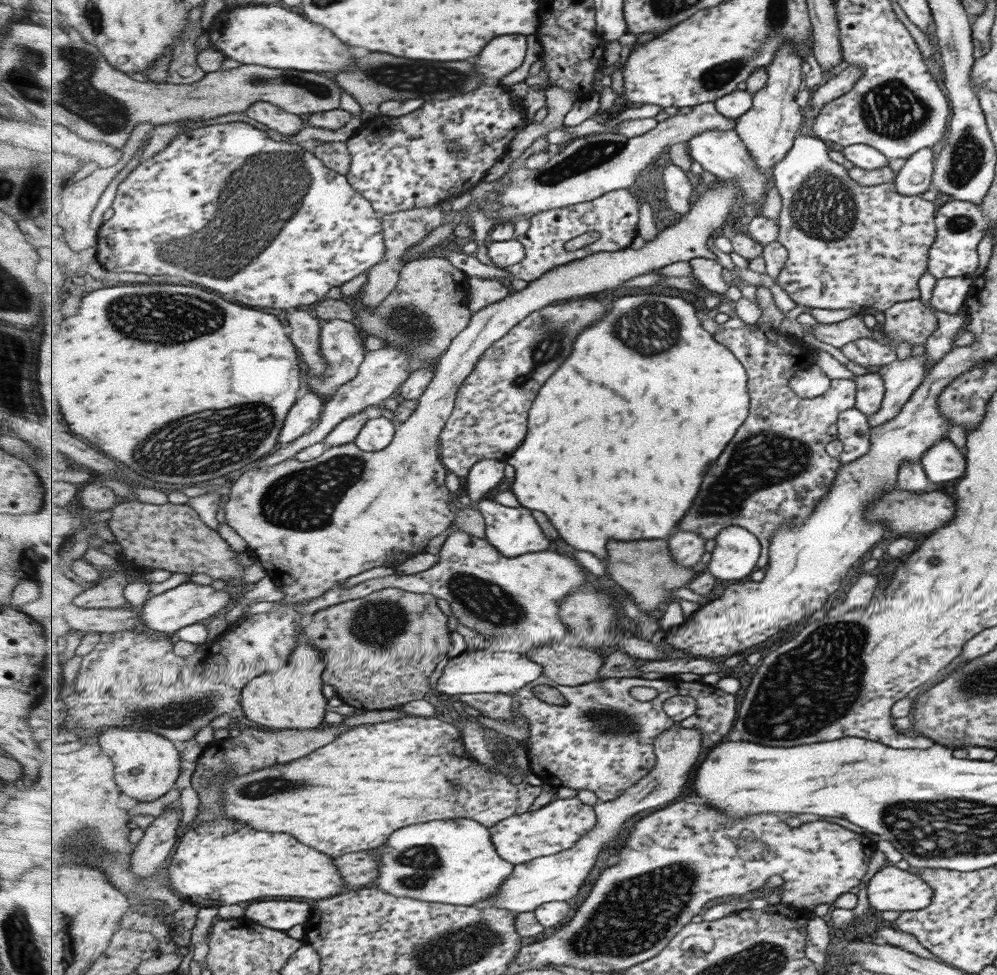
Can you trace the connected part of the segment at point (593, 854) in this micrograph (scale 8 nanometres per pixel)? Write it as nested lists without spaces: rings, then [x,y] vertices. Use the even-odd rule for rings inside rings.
[[[675,724],[671,729],[661,733],[654,743],[657,756],[655,769],[638,784],[628,788],[628,790],[625,791],[625,794],[622,794],[619,798],[616,798],[611,802],[599,802],[599,804],[595,805],[593,808],[598,821],[596,828],[589,832],[589,834],[586,834],[582,840],[569,850],[564,850],[563,852],[551,856],[543,856],[541,858],[536,858],[531,862],[516,865],[512,872],[513,876],[501,886],[501,890],[498,890],[498,893],[494,897],[488,898],[485,900],[485,903],[481,905],[484,907],[506,908],[507,910],[518,914],[536,911],[540,905],[545,905],[551,902],[567,902],[567,900],[575,898],[575,896],[581,892],[579,888],[585,884],[589,872],[595,868],[595,864],[597,864],[597,860],[599,860],[599,852],[601,852],[605,846],[607,846],[608,850],[608,846],[611,846],[611,844],[615,842],[615,836],[617,836],[617,838],[621,836],[621,830],[625,828],[625,824],[627,824],[629,820],[633,820],[635,816],[641,818],[641,814],[647,815],[647,812],[659,812],[661,808],[665,809],[671,802],[679,800],[679,798],[689,790],[687,780],[693,778],[695,768],[691,767],[693,764],[697,764],[697,760],[699,760],[699,756],[701,756],[701,750],[705,747],[704,739],[705,734],[701,731],[691,727],[683,727],[680,726],[680,724]]]

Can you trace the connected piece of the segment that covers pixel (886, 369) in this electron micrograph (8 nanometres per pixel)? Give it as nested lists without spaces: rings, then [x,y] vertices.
[[[922,355],[910,356],[903,360],[896,358],[875,372],[882,378],[884,396],[879,409],[866,417],[869,427],[885,424],[895,418],[903,404],[921,384],[926,371],[924,355]]]

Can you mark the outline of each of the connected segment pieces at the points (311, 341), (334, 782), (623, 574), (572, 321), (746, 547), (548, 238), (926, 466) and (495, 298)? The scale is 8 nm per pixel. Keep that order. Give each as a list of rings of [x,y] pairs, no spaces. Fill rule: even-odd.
[[[291,310],[287,314],[289,324],[293,326],[293,344],[299,348],[303,361],[309,366],[314,377],[322,377],[326,373],[326,360],[321,354],[322,320],[306,310]]]
[[[406,715],[400,719],[394,719],[375,724],[361,725],[357,728],[345,731],[335,742],[331,742],[329,746],[323,746],[321,750],[315,750],[313,754],[309,754],[307,758],[301,758],[297,762],[289,762],[289,764],[281,764],[281,766],[273,766],[273,768],[265,768],[265,770],[257,770],[251,774],[245,774],[241,778],[237,776],[229,776],[227,784],[224,786],[224,803],[225,817],[235,818],[235,820],[243,820],[249,826],[253,826],[255,830],[265,830],[265,832],[287,832],[293,834],[297,840],[305,842],[307,846],[313,846],[315,850],[321,850],[329,856],[340,857],[350,852],[373,851],[378,846],[384,845],[389,840],[389,836],[403,828],[403,826],[411,826],[411,824],[421,824],[421,822],[433,822],[433,820],[451,820],[451,818],[469,818],[473,821],[483,823],[489,829],[499,822],[510,818],[511,816],[527,813],[531,805],[541,794],[541,786],[531,786],[525,780],[521,784],[511,784],[507,776],[503,776],[499,772],[489,774],[485,766],[475,764],[471,754],[465,750],[465,758],[463,758],[463,734],[461,729],[455,727],[453,723],[442,722],[434,716],[432,717],[416,717],[415,715]]]
[[[641,540],[641,542],[611,542],[606,571],[611,580],[635,598],[641,610],[655,610],[663,602],[683,597],[685,587],[693,580],[692,566],[681,566],[672,557],[669,542]]]
[[[573,300],[550,305],[530,314],[485,351],[464,385],[460,386],[455,410],[440,438],[440,459],[449,471],[458,477],[466,477],[477,462],[491,458],[507,460],[509,454],[520,448],[529,430],[529,408],[541,386],[573,352],[577,336],[587,326],[601,320],[609,309],[609,305],[599,300]]]
[[[728,526],[716,537],[708,572],[724,583],[749,580],[759,568],[763,552],[757,535],[744,526]]]
[[[630,189],[614,190],[605,194],[601,198],[592,200],[591,202],[583,202],[579,205],[567,206],[563,208],[553,208],[546,210],[544,213],[533,215],[530,221],[530,227],[526,233],[519,236],[521,244],[526,248],[526,257],[520,264],[500,268],[515,279],[526,281],[528,284],[543,278],[545,274],[551,270],[557,270],[559,266],[565,266],[569,262],[577,262],[577,260],[585,258],[598,252],[617,252],[631,246],[633,242],[638,240],[637,226],[639,226],[639,212],[641,210],[640,198],[635,196],[634,191]],[[597,231],[601,237],[591,243],[589,246],[580,248],[576,251],[568,251],[565,248],[567,241],[573,240],[585,232]]]
[[[946,436],[924,450],[918,462],[930,483],[959,478],[966,467],[963,456]]]
[[[470,278],[470,296],[469,296],[469,308],[473,312],[479,312],[495,304],[495,302],[501,302],[508,298],[513,292],[511,288],[503,286],[500,279],[481,279]]]

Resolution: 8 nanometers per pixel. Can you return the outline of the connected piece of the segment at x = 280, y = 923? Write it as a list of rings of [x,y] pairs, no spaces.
[[[273,900],[273,902],[257,902],[249,906],[245,916],[263,926],[288,931],[298,924],[307,922],[312,917],[312,909],[311,904],[305,902]]]

